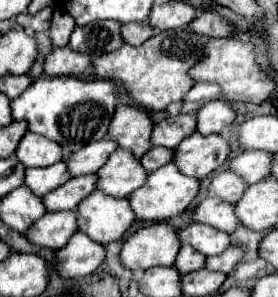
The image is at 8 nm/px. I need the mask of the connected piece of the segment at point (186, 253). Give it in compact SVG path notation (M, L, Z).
M183 244L181 250L177 252L177 262L173 264L181 274L187 274L189 272L195 272L199 268L203 268L205 264L205 256L195 252L189 244Z

